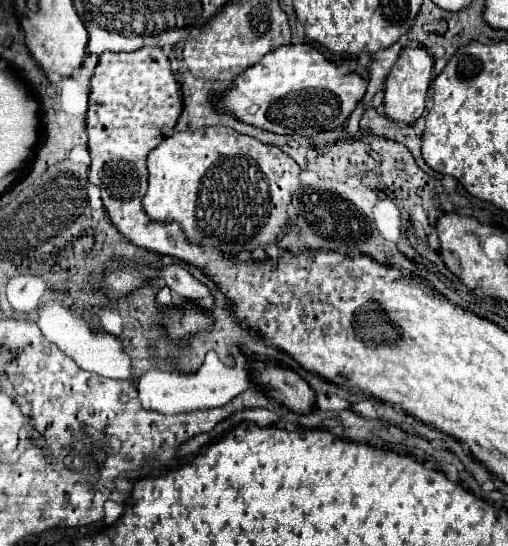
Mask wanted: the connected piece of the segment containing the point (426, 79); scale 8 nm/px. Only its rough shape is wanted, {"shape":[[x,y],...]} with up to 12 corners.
{"shape":[[422,46],[400,52],[384,84],[390,120],[424,114],[434,60]]}

